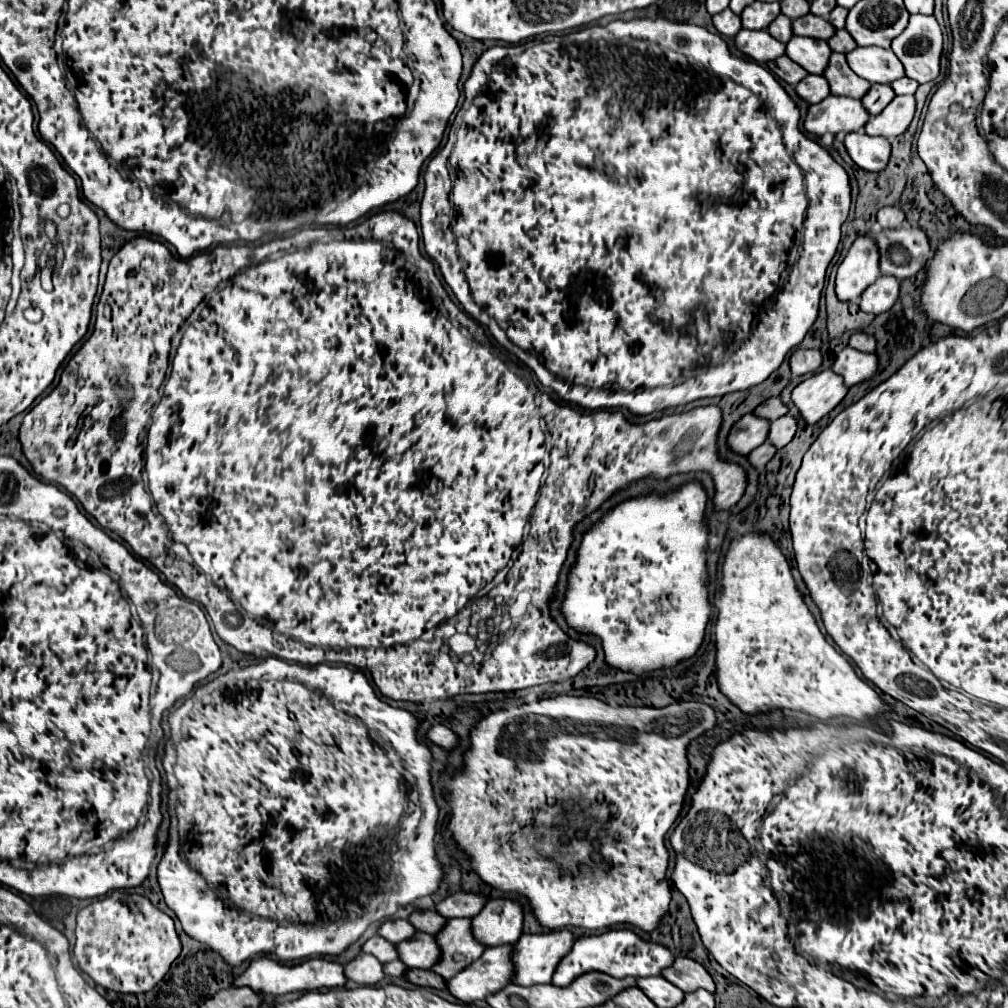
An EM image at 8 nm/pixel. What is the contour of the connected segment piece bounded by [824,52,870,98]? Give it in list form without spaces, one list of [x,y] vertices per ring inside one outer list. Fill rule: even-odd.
[[[834,52],[830,56],[830,64],[824,70],[824,76],[830,84],[830,92],[836,96],[850,96],[850,98],[862,98],[870,90],[870,82],[856,76],[852,68],[846,62],[844,54]]]

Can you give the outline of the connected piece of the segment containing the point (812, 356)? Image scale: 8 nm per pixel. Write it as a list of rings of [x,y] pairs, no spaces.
[[[794,350],[790,356],[790,368],[794,376],[812,374],[820,368],[822,354],[820,350]]]

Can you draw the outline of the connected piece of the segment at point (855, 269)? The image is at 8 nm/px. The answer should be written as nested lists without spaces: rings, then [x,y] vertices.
[[[858,236],[848,250],[846,258],[838,266],[836,274],[836,296],[840,300],[858,300],[868,288],[880,278],[880,252],[872,236]]]

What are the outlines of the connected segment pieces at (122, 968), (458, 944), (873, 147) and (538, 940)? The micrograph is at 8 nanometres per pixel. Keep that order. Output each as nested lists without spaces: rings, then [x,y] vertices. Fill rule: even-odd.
[[[112,892],[94,900],[76,916],[74,956],[78,966],[96,984],[114,992],[140,994],[152,990],[170,970],[180,950],[174,920],[140,894]]]
[[[470,918],[448,920],[444,930],[436,934],[436,940],[440,940],[438,944],[442,950],[442,958],[432,970],[438,972],[444,980],[450,980],[458,972],[462,972],[486,950],[484,944],[476,942]]]
[[[864,130],[846,134],[844,146],[856,166],[868,172],[882,172],[888,166],[890,142],[886,138],[868,136]]]
[[[566,928],[542,932],[542,934],[522,934],[516,942],[516,974],[514,980],[520,986],[546,984],[560,960],[572,950],[574,934]]]

